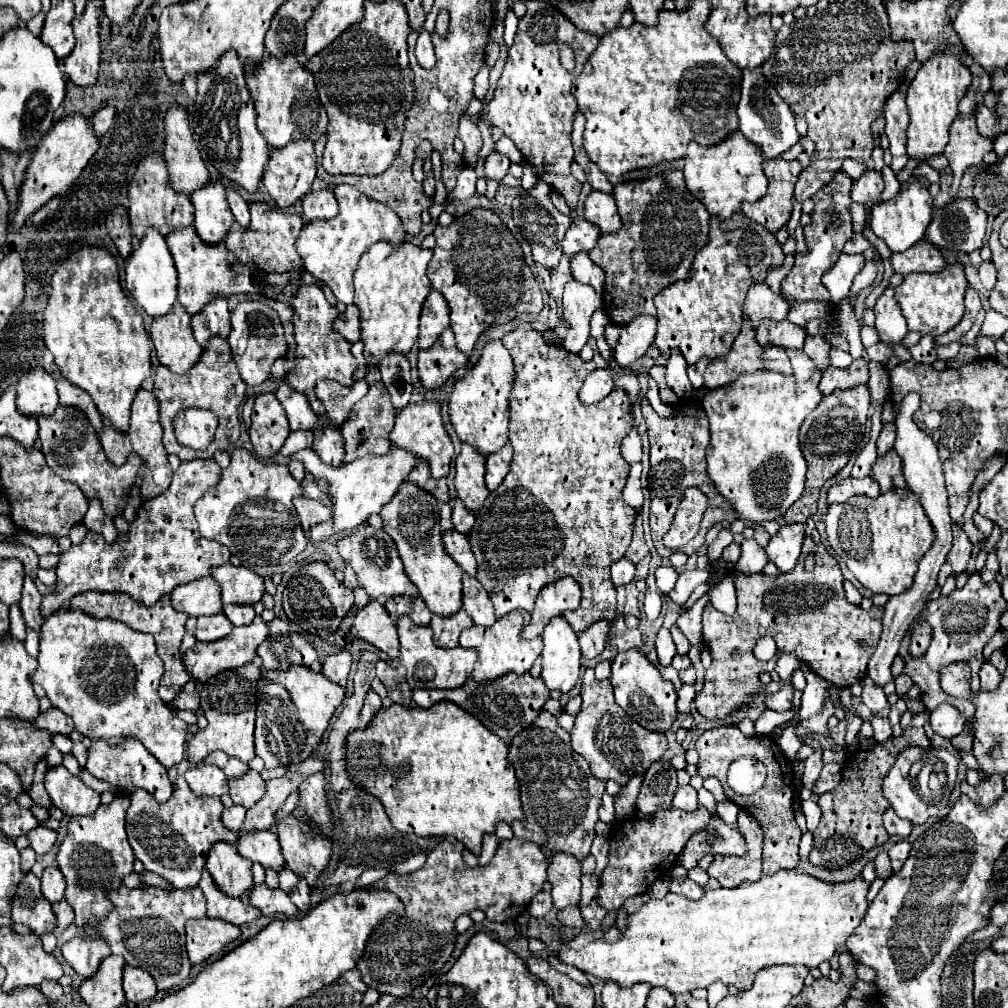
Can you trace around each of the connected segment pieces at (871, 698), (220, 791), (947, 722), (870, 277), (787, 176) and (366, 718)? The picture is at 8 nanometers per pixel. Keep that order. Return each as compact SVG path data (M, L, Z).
M863 679L863 693L861 693L863 703L877 715L879 711L883 711L883 707L887 705L887 697L883 693L883 689L875 689L875 685L871 685L871 681Z
M195 765L185 771L185 779L195 795L225 795L229 791L225 773L215 765Z
M949 703L939 705L931 713L931 729L945 739L953 739L955 735L959 735L963 731L963 725L965 725L963 715Z
M867 263L867 265L863 267L863 271L859 271L859 273L855 275L855 281L853 281L851 291L857 293L857 291L861 291L863 287L869 287L869 285L875 281L875 273L877 273L875 263Z
M769 159L763 163L763 171L769 179L769 189L765 197L755 203L743 203L741 211L753 219L755 223L763 225L771 233L777 233L791 217L791 199L797 177L801 173L801 163L797 159Z
M369 689L369 691L367 691L367 697L365 697L365 703L363 703L363 709L361 709L361 715L359 715L361 727L369 725L371 717L373 717L379 709L381 709L381 697L379 697L373 689Z

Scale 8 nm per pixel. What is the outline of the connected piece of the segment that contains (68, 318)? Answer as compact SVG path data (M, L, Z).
M83 245L79 251L71 253L69 259L53 273L51 295L43 315L43 341L53 353L59 371L73 385L85 389L93 397L101 415L109 419L115 429L127 429L131 401L141 383L151 375L151 345L143 327L143 317L135 309L133 301L123 293L119 285L117 261L107 249Z

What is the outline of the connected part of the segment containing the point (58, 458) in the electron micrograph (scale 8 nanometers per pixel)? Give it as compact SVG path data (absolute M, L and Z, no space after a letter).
M59 405L53 415L39 417L39 441L41 441L41 451L45 453L47 465L65 481L77 483L83 489L87 499L93 499L93 497L101 499L107 515L115 517L117 507L123 505L121 499L129 495L129 489L135 483L137 471L141 467L141 457L137 453L131 453L121 467L111 463L105 457L105 451L99 443L99 437L93 425L87 421L87 415L77 407Z

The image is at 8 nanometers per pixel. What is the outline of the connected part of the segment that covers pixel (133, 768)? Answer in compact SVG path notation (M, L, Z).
M123 737L117 745L111 745L107 739L93 741L91 747L89 747L89 759L87 759L85 769L93 777L97 777L101 781L107 781L115 787L121 787L127 793L133 793L135 789L145 789L159 803L165 803L171 797L171 791L173 791L171 781L167 777L167 769L135 737Z

